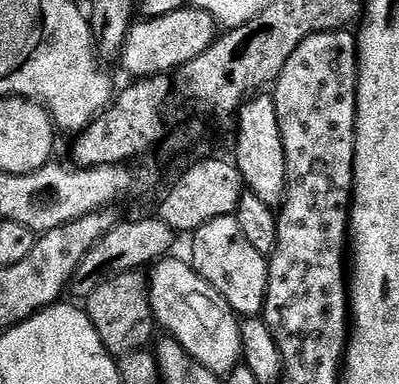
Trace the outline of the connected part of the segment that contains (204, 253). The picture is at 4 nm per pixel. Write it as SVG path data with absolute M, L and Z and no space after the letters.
M215 217L214 220L192 232L191 239L193 239L193 256L191 256L193 268L228 301L231 309L236 311L238 316L260 316L265 309L267 285L271 281L266 256L259 254L251 246L251 241L245 243L247 247L243 245L235 247L233 255L237 259L231 259L231 263L225 263L225 273L229 275L229 279L221 281L221 217Z

